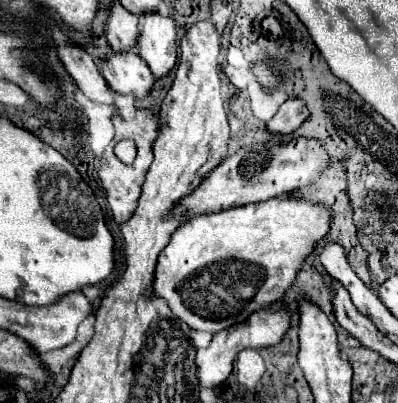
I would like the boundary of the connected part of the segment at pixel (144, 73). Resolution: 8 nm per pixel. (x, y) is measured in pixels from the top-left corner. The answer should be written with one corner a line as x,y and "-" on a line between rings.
108,52
98,68
114,92
130,92
136,98
144,98
154,84
148,64
136,52

